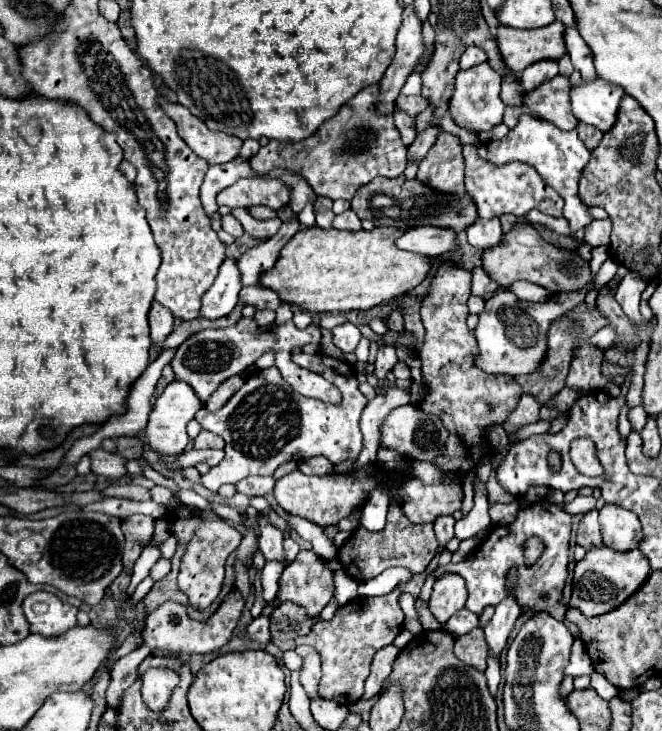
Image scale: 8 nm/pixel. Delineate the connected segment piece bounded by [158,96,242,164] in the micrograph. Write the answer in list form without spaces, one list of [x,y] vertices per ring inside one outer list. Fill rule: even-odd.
[[[158,98],[162,110],[174,120],[178,128],[178,136],[188,144],[188,148],[204,158],[208,164],[226,164],[228,160],[238,158],[242,140],[228,136],[224,132],[212,132],[200,118],[192,116],[188,108],[180,104],[168,102],[166,98]]]

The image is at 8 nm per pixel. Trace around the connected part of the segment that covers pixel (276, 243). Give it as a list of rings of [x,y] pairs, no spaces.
[[[296,218],[284,222],[278,230],[278,234],[274,234],[270,240],[264,240],[260,242],[258,246],[246,250],[242,254],[242,258],[238,260],[238,268],[240,268],[240,274],[242,274],[242,284],[244,286],[252,286],[252,284],[258,284],[262,274],[268,272],[278,256],[280,256],[280,250],[282,246],[300,230],[300,222]]]

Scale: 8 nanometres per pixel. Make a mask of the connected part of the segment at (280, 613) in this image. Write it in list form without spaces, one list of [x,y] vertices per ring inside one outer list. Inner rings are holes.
[[[282,602],[272,614],[272,640],[288,640],[288,638],[298,638],[310,632],[312,624],[316,618],[308,616],[304,608],[292,602]]]

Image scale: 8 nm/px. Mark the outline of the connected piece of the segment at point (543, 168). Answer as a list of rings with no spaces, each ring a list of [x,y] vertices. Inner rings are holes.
[[[444,114],[444,116],[432,116],[432,122],[438,124],[442,130],[446,132],[452,132],[456,134],[464,144],[476,144],[478,154],[492,162],[494,166],[504,166],[508,162],[524,162],[524,164],[530,164],[542,178],[548,186],[552,186],[566,202],[564,206],[564,218],[568,220],[570,224],[570,230],[576,234],[580,228],[586,228],[594,218],[590,214],[590,208],[584,206],[584,202],[578,198],[578,180],[580,180],[580,172],[582,168],[588,164],[590,160],[590,150],[582,144],[582,140],[578,138],[576,130],[572,132],[564,132],[560,128],[556,128],[554,124],[550,124],[548,120],[536,120],[528,114],[522,114],[516,128],[512,128],[506,138],[502,140],[496,140],[496,142],[481,143],[478,140],[478,136],[471,131],[464,128],[458,128],[456,122],[452,120],[452,116]]]

